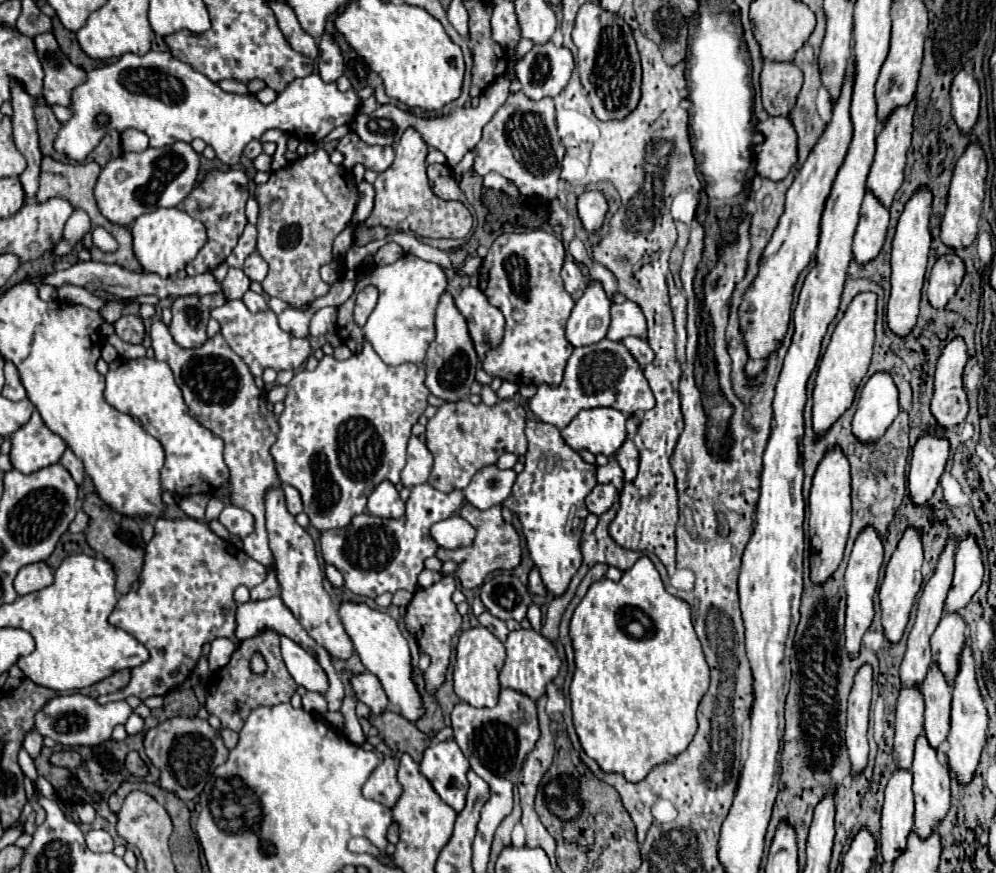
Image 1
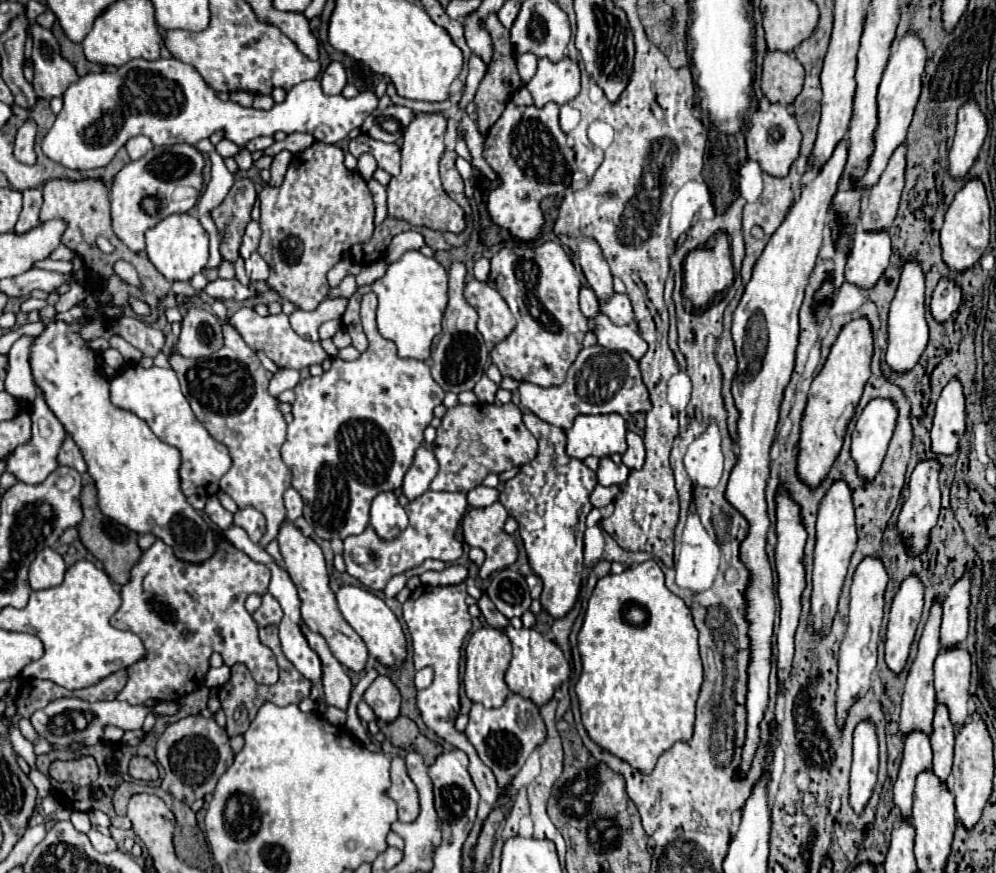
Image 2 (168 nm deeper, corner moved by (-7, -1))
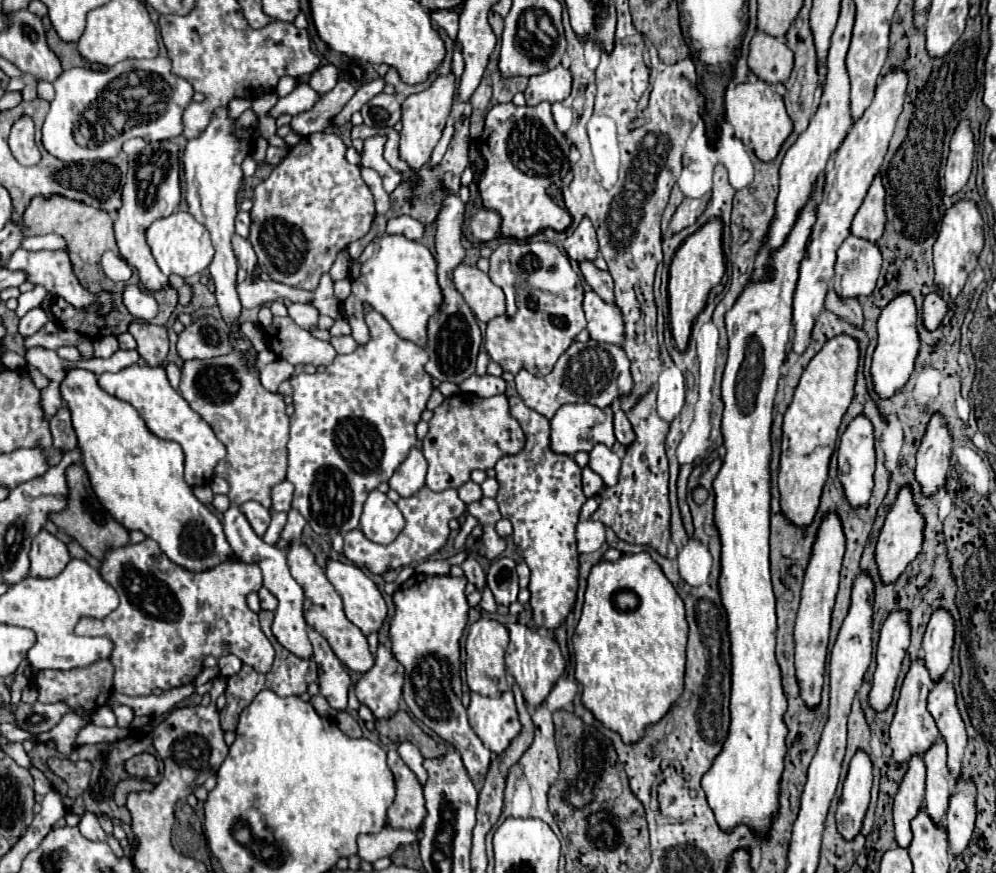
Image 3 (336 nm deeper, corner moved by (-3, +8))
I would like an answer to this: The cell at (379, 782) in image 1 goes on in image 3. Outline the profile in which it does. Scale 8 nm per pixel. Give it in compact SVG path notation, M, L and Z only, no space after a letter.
M389 749L387 763L395 775L395 787L397 787L397 797L387 811L387 821L395 829L417 831L425 819L423 789L415 773L403 763L403 759L395 749Z

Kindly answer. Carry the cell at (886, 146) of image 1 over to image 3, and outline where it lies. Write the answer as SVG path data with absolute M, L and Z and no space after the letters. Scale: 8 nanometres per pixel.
M877 173L867 191L863 205L859 207L853 219L851 233L875 243L881 237L883 227L885 227L885 187L881 175Z

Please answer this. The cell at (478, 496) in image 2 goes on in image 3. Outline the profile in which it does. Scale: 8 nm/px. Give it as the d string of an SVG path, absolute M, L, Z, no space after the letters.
M467 481L467 483L465 483L465 485L461 485L457 491L459 491L461 501L465 501L467 505L469 505L469 503L473 503L473 501L479 501L479 499L483 497L481 487L479 487L477 483L473 483L473 481Z

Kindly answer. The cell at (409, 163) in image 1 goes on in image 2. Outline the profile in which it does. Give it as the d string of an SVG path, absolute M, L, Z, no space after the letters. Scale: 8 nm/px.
M441 112L431 114L415 114L411 124L402 136L401 174L395 176L389 186L389 216L403 218L415 226L427 226L433 230L449 230L463 232L465 216L459 204L455 204L441 188L439 180L439 160L445 152L443 136L447 130L447 118Z

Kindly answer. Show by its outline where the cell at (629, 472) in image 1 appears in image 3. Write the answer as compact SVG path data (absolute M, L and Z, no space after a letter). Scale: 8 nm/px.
M615 407L615 437L617 441L623 445L623 447L629 447L633 441L635 441L635 433L633 433L633 427L627 419L627 415Z

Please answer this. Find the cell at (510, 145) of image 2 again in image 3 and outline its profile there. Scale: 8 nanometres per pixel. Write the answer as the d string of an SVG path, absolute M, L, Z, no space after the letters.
M543 101L535 107L531 105L523 105L517 107L513 103L499 103L495 105L485 119L485 129L483 135L475 141L475 145L479 147L481 155L487 161L487 167L479 179L479 191L481 191L481 199L483 205L487 209L493 209L501 215L501 233L505 237L515 237L515 239L529 239L531 235L535 235L541 229L555 229L555 231L565 231L571 225L571 215L567 209L557 207L551 197L547 195L547 187L553 181L559 181L567 175L569 171L569 141L567 137L557 129L553 115L551 115L551 103Z

